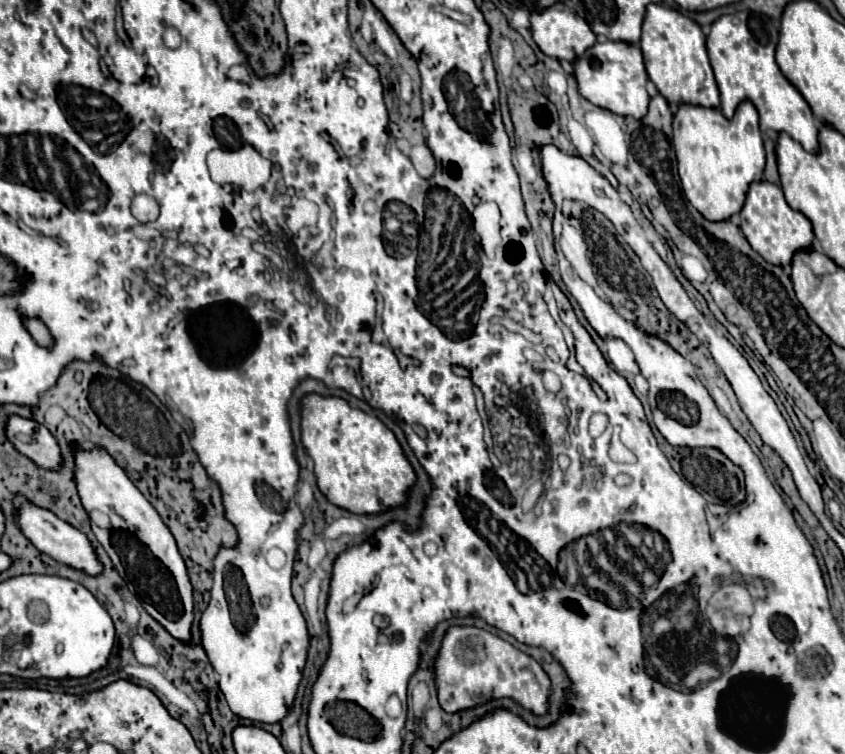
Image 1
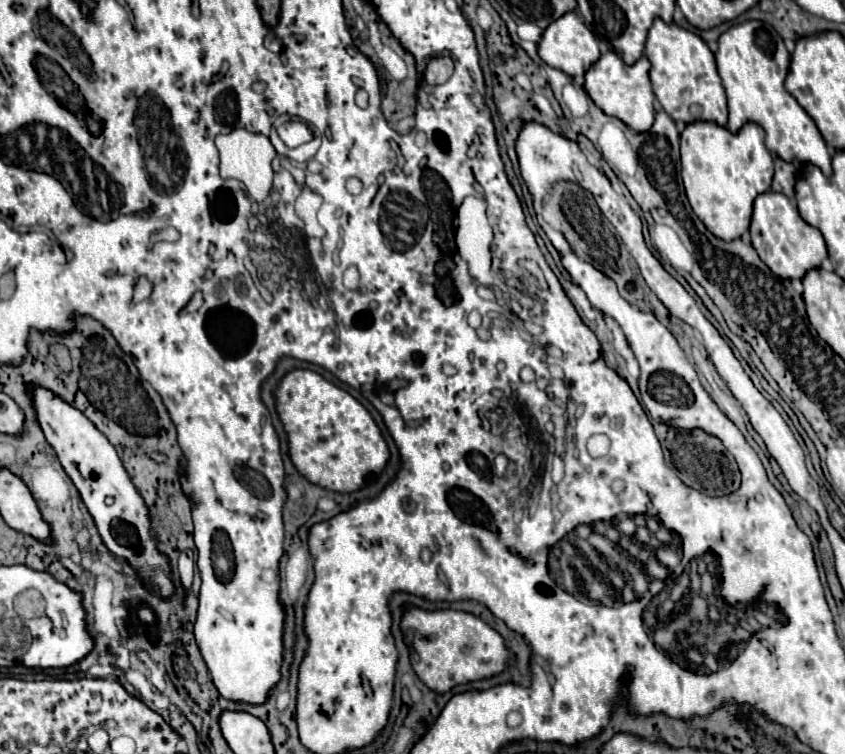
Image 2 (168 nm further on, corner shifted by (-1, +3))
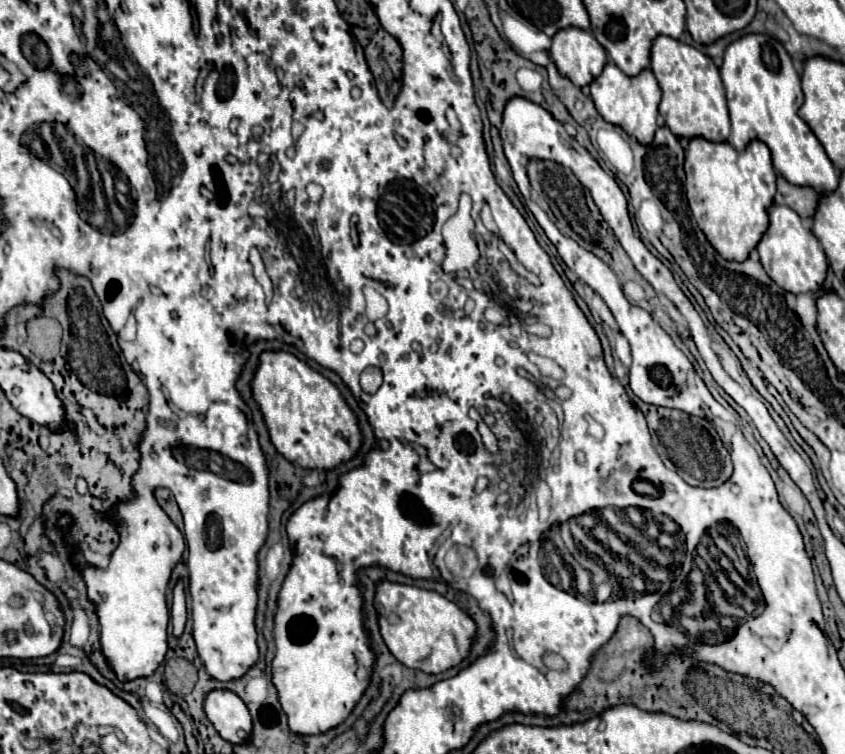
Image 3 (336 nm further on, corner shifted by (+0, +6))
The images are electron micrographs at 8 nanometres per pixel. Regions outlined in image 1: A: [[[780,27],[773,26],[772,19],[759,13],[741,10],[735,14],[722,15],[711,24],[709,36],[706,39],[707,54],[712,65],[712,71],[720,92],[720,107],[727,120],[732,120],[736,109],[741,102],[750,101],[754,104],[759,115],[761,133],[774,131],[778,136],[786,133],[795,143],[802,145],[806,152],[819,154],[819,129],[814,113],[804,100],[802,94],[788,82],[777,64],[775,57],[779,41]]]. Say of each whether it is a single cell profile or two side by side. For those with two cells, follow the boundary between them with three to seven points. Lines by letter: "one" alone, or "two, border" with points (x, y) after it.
A: one

